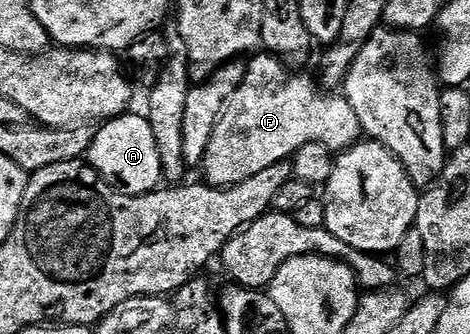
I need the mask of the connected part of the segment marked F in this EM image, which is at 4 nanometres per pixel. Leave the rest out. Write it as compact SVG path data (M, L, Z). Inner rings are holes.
M262 56L246 62L245 79L227 104L223 118L213 131L213 139L209 139L207 154L201 166L202 180L208 185L214 185L216 189L230 189L245 179L253 179L253 175L261 175L265 167L273 167L294 158L295 152L306 145L323 145L332 154L338 155L359 144L364 136L361 119L357 119L357 111L349 107L346 97L324 91L317 84L316 78L314 81L311 77L303 77L307 75L293 75L292 70L278 57Z

